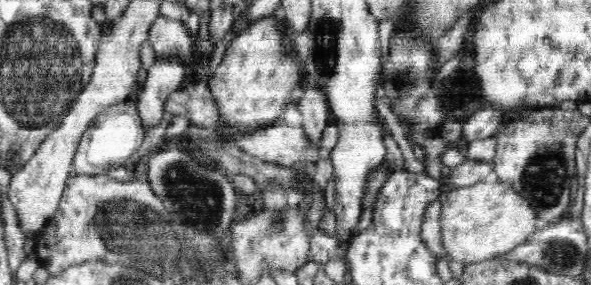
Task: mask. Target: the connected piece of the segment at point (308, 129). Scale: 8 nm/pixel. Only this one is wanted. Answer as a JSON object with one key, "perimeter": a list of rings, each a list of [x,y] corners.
{"perimeter":[[[304,88],[300,98],[302,114],[302,129],[307,140],[317,146],[320,144],[323,132],[329,121],[329,103],[325,98],[325,91],[321,89]]]}

